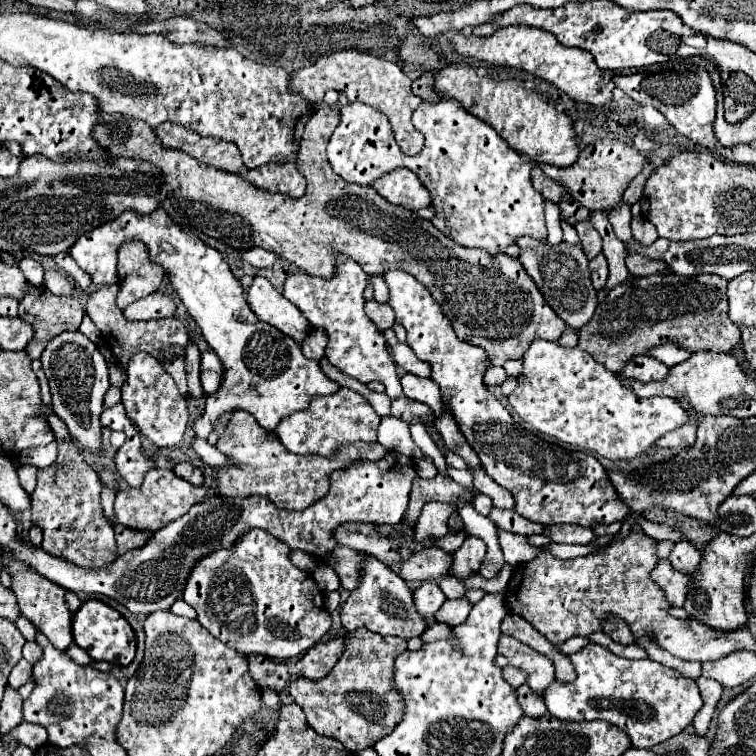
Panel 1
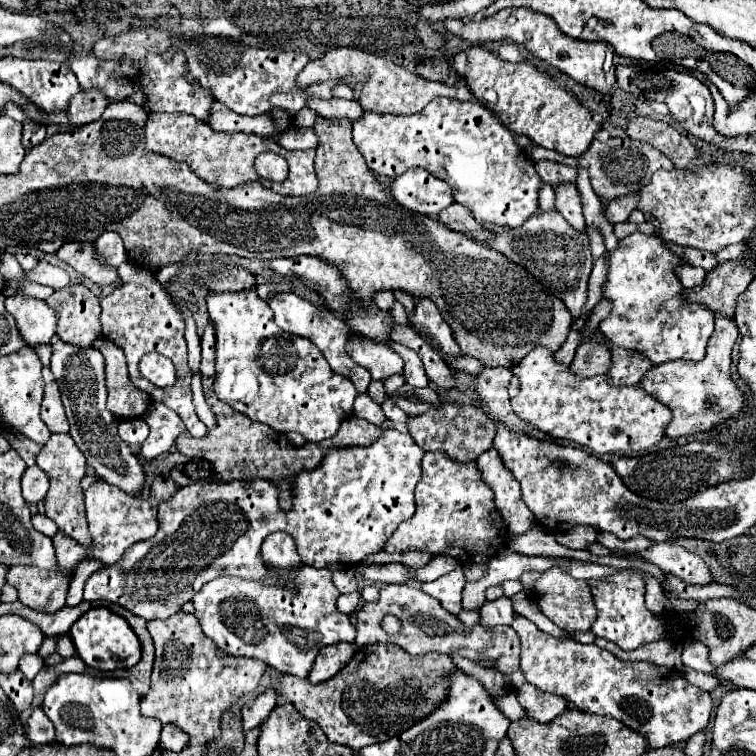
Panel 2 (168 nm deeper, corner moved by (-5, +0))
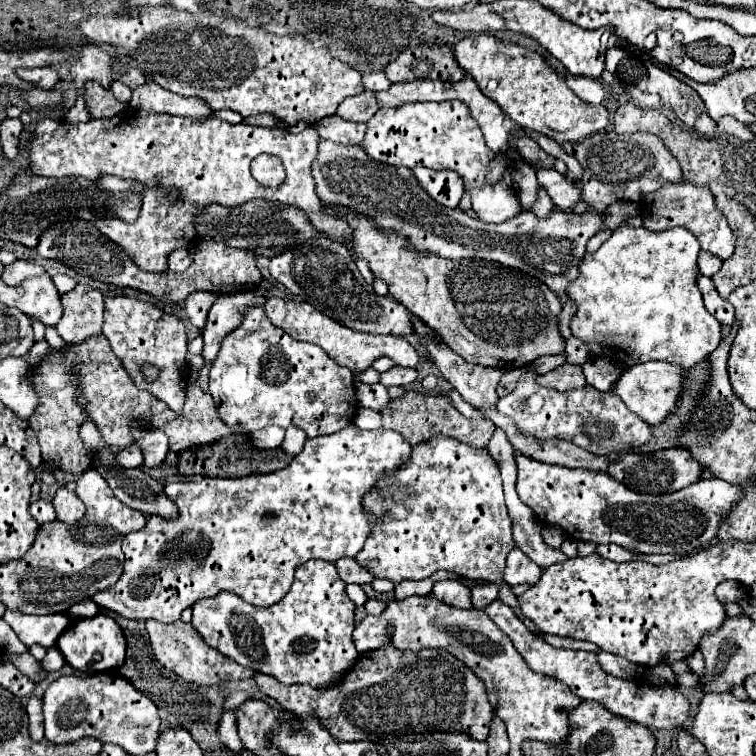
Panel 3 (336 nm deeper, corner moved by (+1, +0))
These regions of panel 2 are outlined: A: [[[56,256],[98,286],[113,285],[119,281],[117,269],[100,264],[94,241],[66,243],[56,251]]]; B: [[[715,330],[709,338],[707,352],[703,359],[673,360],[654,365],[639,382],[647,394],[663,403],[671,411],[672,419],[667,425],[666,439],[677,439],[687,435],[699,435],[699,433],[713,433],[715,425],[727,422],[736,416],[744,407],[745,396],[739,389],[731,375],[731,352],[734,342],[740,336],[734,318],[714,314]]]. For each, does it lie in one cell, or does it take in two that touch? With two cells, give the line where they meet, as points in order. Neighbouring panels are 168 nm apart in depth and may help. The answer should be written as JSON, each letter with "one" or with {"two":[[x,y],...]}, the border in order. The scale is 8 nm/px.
{"A":"one","B":"one"}

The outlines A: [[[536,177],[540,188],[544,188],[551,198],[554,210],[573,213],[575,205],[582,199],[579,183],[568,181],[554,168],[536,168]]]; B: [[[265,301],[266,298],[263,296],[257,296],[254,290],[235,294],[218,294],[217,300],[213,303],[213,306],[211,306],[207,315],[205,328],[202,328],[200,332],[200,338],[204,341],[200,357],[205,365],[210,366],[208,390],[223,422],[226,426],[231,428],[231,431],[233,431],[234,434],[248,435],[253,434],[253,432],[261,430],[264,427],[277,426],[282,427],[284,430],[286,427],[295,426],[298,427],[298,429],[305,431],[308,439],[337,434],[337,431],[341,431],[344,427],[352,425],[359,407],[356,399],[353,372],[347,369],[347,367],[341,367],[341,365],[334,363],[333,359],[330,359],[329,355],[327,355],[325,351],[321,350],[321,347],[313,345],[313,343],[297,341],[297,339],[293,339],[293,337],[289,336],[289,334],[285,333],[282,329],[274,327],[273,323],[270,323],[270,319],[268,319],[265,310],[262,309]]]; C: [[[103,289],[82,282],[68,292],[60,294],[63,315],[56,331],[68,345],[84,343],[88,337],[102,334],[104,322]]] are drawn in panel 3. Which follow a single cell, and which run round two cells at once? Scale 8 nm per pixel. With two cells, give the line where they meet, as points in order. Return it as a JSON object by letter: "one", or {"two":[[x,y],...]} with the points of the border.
{"A":"one","B":{"two":[[261,306],[252,304],[244,310],[239,324],[221,340],[216,357],[208,364]]},"C":"one"}

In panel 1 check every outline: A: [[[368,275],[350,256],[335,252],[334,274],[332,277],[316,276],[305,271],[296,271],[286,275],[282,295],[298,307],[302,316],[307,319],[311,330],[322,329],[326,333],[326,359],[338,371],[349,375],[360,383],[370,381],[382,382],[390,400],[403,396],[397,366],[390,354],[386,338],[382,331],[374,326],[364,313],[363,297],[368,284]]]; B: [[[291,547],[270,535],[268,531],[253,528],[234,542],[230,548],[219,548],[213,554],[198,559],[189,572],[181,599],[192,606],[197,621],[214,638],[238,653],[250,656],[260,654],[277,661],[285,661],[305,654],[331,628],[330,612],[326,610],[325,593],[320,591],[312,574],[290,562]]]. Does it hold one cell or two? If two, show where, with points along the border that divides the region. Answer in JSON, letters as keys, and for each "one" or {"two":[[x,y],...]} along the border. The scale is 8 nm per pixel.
{"A":"one","B":"one"}

